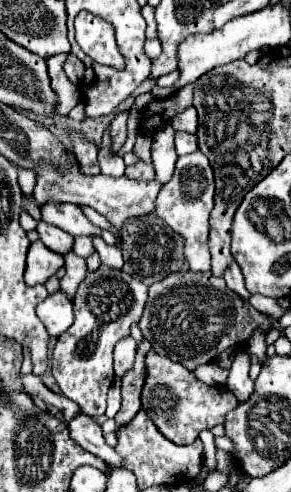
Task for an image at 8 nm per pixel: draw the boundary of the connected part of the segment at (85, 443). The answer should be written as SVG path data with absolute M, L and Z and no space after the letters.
M80 414L80 416L74 416L70 422L68 422L68 430L70 430L70 436L76 444L80 444L84 450L88 450L90 454L102 458L104 462L112 464L112 466L122 466L122 458L114 452L114 448L110 448L106 442L104 442L104 436L102 436L102 430L100 430L100 424L90 418L88 414Z

